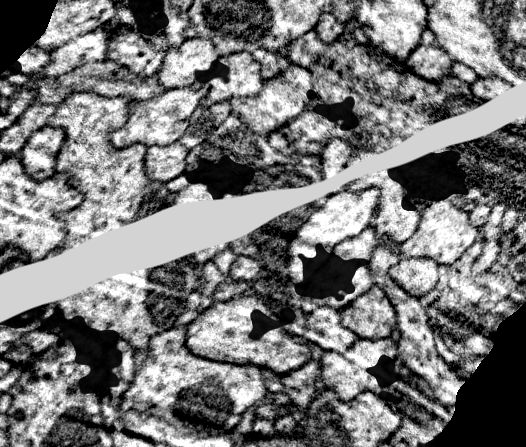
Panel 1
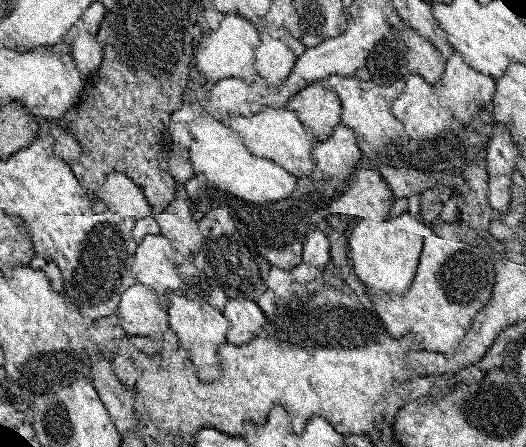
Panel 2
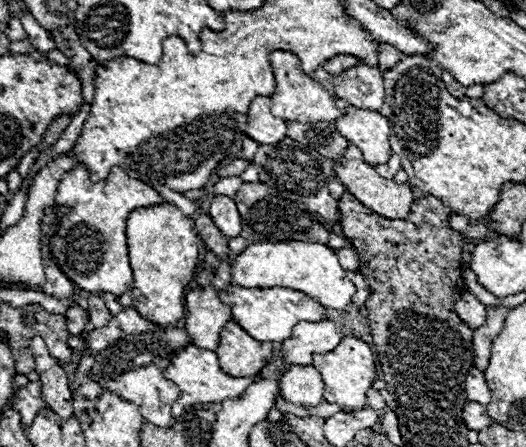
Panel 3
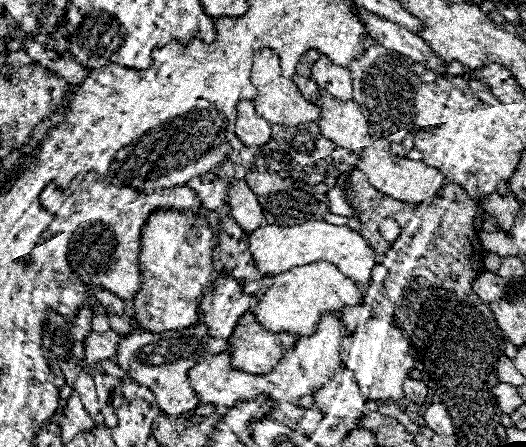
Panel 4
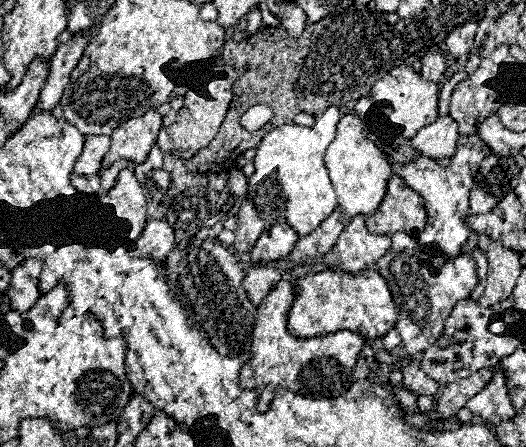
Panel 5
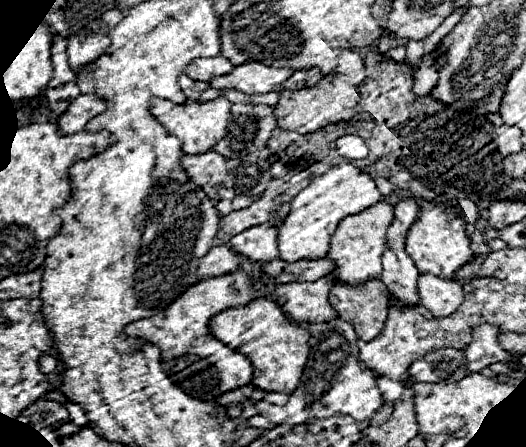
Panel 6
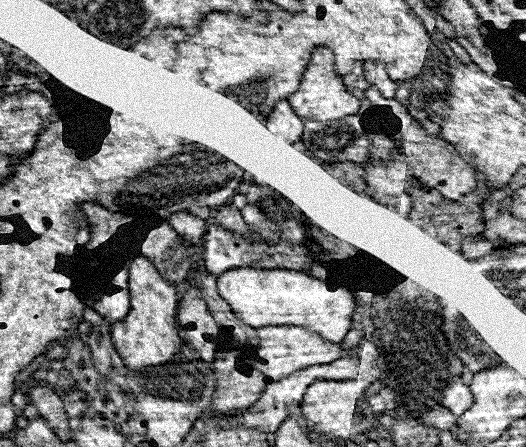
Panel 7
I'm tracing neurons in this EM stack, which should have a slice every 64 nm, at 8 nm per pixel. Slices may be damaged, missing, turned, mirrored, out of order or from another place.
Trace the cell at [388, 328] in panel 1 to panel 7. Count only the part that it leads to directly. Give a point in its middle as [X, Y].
[237, 384]

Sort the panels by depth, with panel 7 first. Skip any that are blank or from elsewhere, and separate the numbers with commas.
7, 6, 5, 4, 3, 2, 1

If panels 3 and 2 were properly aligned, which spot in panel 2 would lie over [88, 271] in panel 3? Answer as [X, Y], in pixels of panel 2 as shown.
[463, 253]

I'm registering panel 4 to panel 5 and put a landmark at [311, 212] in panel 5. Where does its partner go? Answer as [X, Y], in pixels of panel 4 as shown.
[271, 248]

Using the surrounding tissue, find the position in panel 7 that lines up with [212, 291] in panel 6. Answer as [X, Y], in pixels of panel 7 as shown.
[160, 238]

